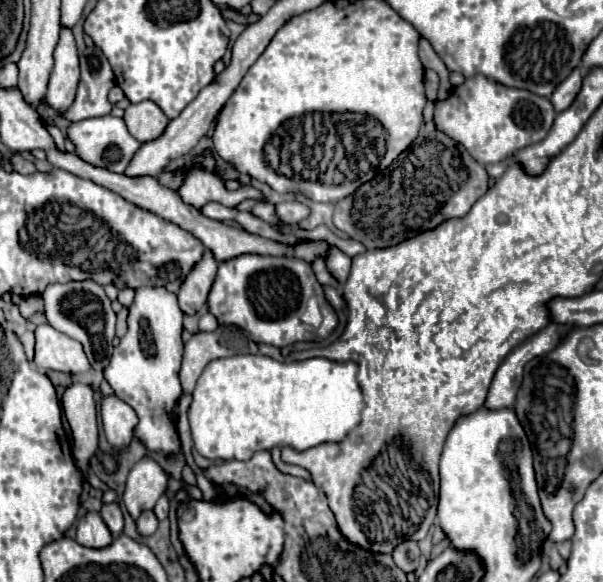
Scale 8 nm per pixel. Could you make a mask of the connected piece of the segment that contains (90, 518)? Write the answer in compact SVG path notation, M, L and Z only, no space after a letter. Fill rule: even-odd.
M88 512L78 522L76 542L86 548L106 548L112 542L112 534L98 512Z

